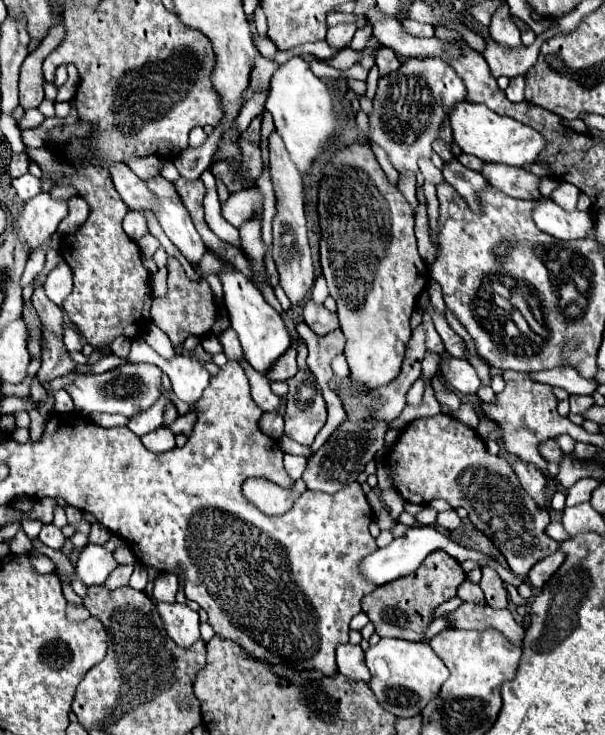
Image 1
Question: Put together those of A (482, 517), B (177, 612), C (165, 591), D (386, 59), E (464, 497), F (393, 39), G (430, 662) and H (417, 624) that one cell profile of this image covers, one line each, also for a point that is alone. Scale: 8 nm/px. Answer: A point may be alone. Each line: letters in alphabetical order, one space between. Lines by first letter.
A E
B
C
D
F
G
H

